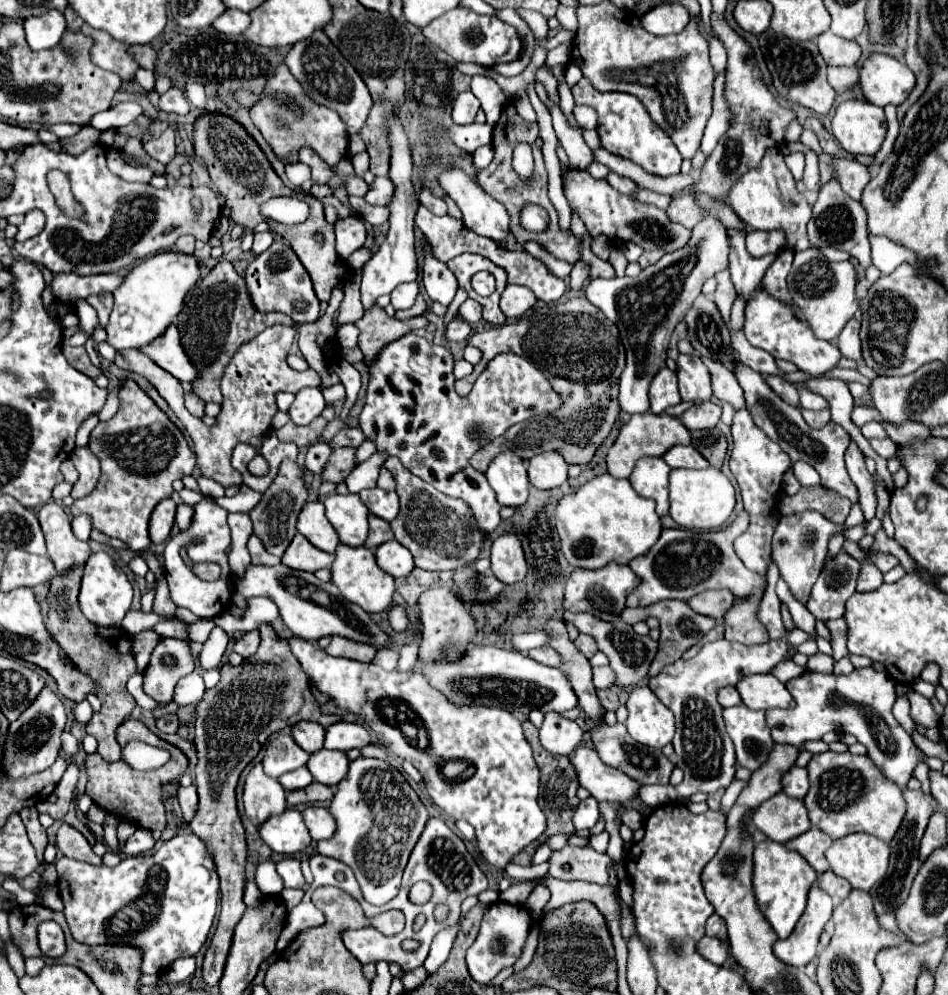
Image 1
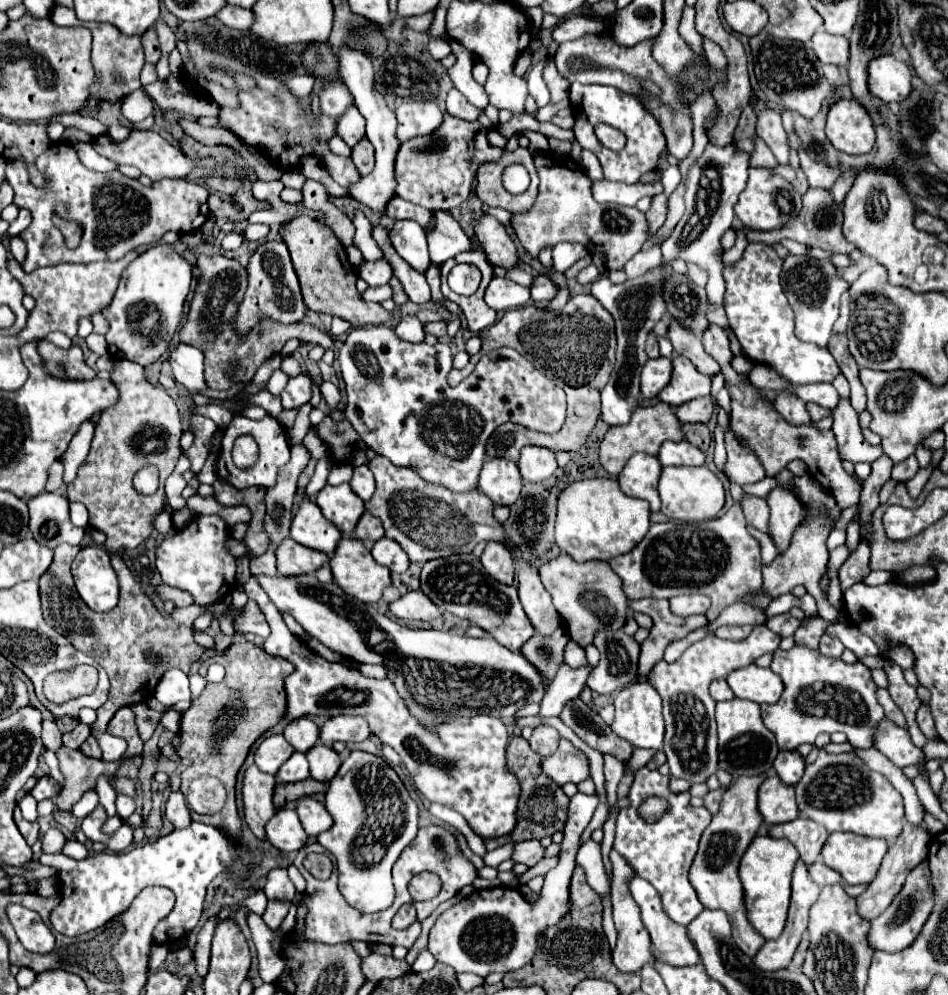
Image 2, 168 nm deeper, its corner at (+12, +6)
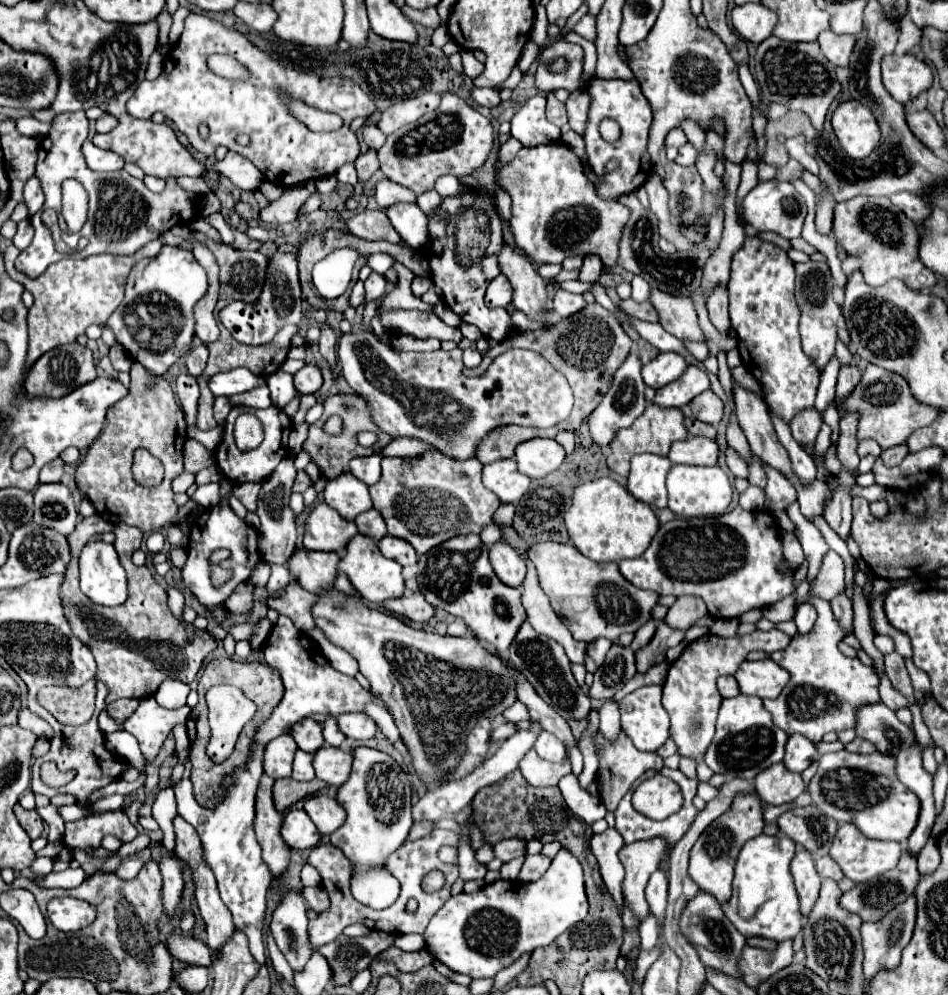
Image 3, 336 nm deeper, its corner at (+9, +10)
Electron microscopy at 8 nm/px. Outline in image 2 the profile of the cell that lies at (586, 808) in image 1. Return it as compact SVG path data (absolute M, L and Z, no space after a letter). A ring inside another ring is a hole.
M577 793L571 797L565 837L561 843L561 859L555 869L545 875L545 885L541 889L541 899L531 903L517 889L511 887L493 887L483 891L473 891L467 899L455 903L443 915L439 915L437 923L431 929L429 949L437 961L451 965L455 971L467 971L481 977L489 973L501 971L509 973L531 961L539 935L559 921L563 913L569 909L569 879L575 869L575 853L579 849L579 835L589 825L593 811L597 807L597 795ZM451 929L455 929L455 945L451 945ZM445 947L445 949L443 949ZM463 951L463 953L461 953Z

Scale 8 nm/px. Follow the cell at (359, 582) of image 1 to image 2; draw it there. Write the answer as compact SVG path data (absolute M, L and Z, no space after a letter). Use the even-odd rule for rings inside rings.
M343 537L337 543L337 549L331 557L331 571L333 571L333 581L351 597L363 601L363 603L377 603L381 599L383 589L391 583L389 579L389 569L375 563L375 559L371 557L369 549L359 541L359 539L351 539L351 537Z

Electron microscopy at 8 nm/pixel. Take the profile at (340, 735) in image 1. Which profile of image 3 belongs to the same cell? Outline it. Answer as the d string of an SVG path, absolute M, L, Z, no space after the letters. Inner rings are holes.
M344 713L338 715L340 731L350 739L372 739L376 735L376 723L366 713Z

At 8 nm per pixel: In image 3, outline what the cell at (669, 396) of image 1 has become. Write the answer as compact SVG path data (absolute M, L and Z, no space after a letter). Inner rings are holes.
M660 353L648 365L642 367L642 377L648 387L660 389L676 381L686 369L688 369L688 363L680 353Z

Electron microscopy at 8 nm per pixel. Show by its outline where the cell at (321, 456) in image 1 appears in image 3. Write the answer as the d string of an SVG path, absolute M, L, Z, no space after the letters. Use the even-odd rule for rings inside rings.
M294 455L284 457L284 461L278 465L278 469L262 483L262 491L258 497L258 517L260 517L260 551L266 561L274 561L280 565L286 565L288 559L296 551L296 515L290 511L290 487L294 483L296 469L294 469Z

